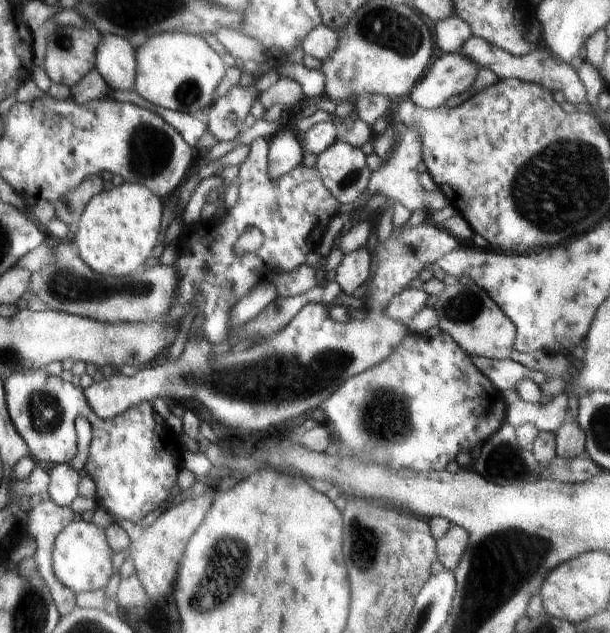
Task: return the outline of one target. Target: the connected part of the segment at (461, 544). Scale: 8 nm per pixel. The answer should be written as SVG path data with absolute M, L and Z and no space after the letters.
M452 526L441 539L436 540L437 560L444 568L453 571L457 568L465 553L467 539L469 539L469 531L465 531L463 527Z

